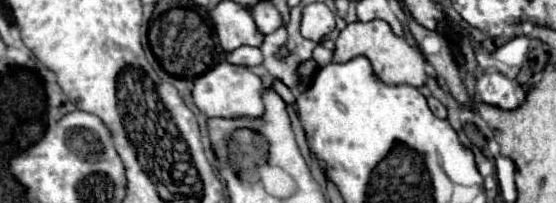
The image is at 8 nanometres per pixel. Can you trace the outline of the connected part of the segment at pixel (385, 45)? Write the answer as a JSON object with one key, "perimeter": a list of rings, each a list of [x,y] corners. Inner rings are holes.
{"perimeter":[[[374,19],[370,23],[350,23],[336,39],[336,51],[334,51],[334,61],[344,63],[344,59],[354,59],[358,55],[366,55],[372,61],[372,67],[376,75],[390,85],[398,83],[408,83],[414,87],[422,87],[428,81],[426,73],[426,59],[416,47],[412,47],[404,37],[398,37],[392,33],[390,25],[382,19]]]}

